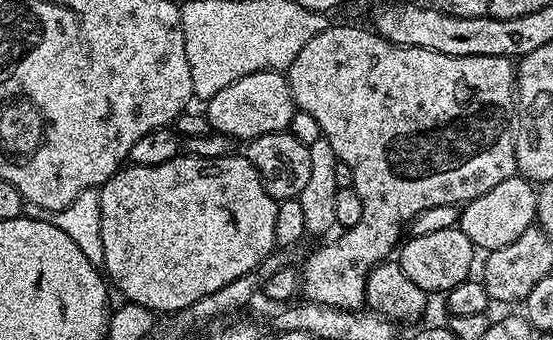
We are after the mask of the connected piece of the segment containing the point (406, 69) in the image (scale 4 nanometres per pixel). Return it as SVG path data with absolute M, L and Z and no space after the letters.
M328 26L317 38L305 42L301 54L293 58L293 62L285 69L285 75L289 82L289 90L295 99L298 111L311 114L317 120L317 126L321 126L322 137L327 139L336 154L338 163L349 166L353 174L351 187L361 194L361 222L357 226L340 231L336 240L320 246L316 252L307 256L307 261L301 267L301 296L304 301L324 304L327 307L359 310L364 307L367 299L367 281L372 272L388 259L387 256L400 247L405 236L405 229L410 225L411 219L423 210L429 210L433 206L445 206L446 204L462 205L464 202L485 194L485 190L493 190L497 182L505 182L505 178L516 175L515 167L515 133L511 128L513 124L512 109L517 104L515 91L515 74L517 68L506 56L450 56L424 48L406 48L400 44L391 44L384 36L380 36L374 30L366 32L363 28L335 28Z

